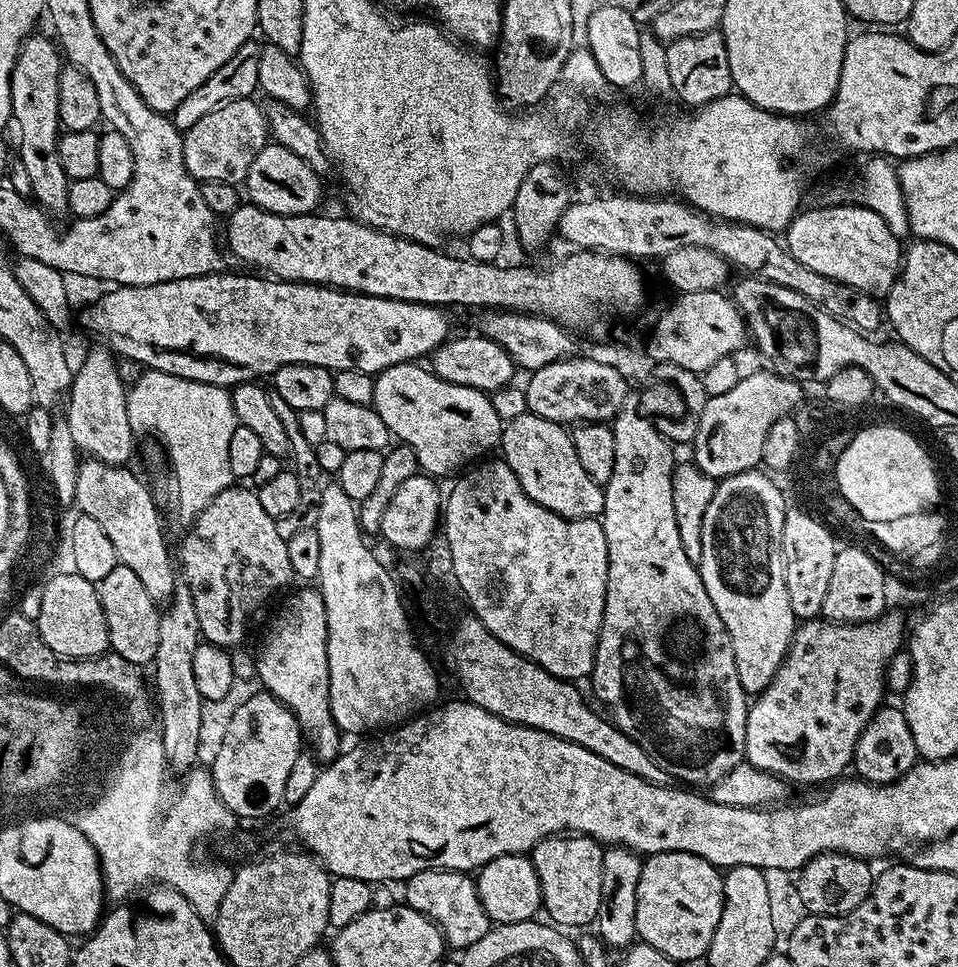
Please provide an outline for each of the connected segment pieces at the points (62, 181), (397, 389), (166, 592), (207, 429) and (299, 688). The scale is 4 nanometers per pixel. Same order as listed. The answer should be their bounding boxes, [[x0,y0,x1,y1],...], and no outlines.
[[12,34,70,218],[372,363,504,478],[75,458,178,602],[127,370,238,518],[256,586,342,762]]

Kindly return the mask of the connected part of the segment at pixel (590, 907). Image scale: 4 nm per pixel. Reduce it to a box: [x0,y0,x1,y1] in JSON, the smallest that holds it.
[530,834,604,930]

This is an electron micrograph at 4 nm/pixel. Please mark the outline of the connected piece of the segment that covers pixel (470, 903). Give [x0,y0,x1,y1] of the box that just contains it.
[402,868,494,950]

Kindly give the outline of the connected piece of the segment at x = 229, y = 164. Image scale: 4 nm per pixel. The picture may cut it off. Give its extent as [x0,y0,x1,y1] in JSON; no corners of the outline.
[183,99,269,186]

